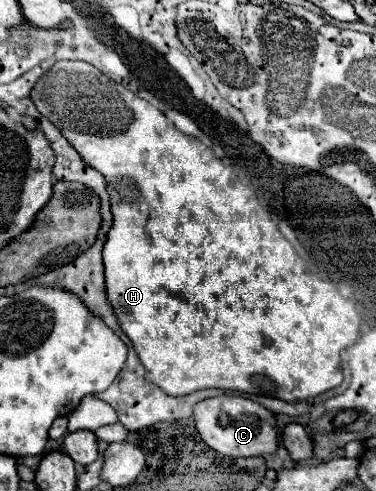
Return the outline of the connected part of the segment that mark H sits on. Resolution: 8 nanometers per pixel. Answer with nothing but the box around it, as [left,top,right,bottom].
[30,60,360,402]

